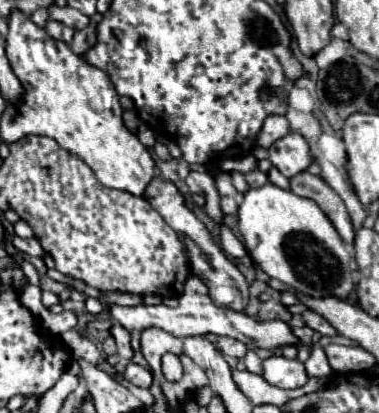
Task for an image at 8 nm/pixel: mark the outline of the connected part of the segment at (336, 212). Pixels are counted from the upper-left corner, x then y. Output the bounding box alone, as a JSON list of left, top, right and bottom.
[289,171,353,243]

